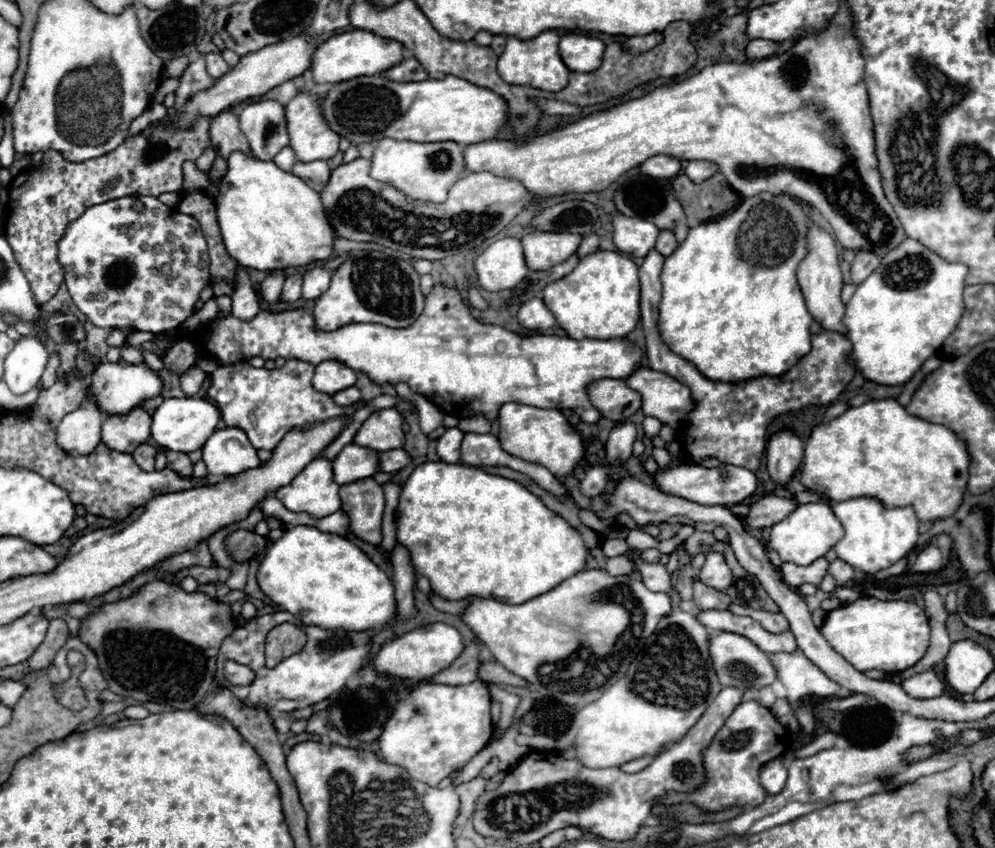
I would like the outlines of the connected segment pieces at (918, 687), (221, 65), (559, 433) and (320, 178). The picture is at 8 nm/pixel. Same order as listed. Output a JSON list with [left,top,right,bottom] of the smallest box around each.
[[902,671,944,699],[206,53,228,79],[498,403,584,477],[292,161,330,191]]

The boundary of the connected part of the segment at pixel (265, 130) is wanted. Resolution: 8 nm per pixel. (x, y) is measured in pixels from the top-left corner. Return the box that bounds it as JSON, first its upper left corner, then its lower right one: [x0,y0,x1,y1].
[240,99,288,161]

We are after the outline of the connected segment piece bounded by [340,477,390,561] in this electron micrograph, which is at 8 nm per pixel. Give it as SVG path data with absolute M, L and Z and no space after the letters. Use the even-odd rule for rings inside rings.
M374 477L358 479L340 487L342 511L348 515L348 529L358 539L378 547L382 557L388 561L390 553L380 547L382 541L382 515L384 515L384 493Z

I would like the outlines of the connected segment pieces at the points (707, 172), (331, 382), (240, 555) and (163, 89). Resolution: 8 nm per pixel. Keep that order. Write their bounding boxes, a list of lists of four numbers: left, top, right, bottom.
[[684,161,718,183],[312,361,356,395],[226,531,266,561],[154,79,178,103]]

